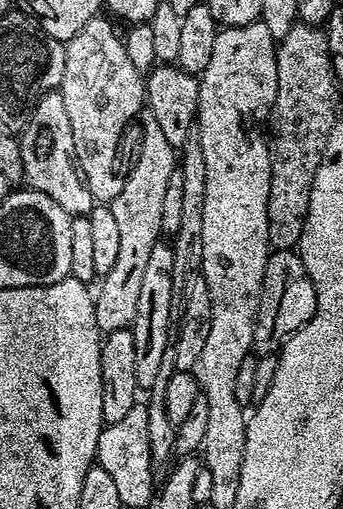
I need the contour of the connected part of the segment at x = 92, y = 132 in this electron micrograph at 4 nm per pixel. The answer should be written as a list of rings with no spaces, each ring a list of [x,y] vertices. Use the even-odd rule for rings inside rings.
[[[95,17],[92,21],[88,21],[88,25],[84,25],[84,29],[80,29],[80,33],[76,33],[76,37],[65,40],[66,56],[64,57],[64,77],[62,78],[62,86],[60,88],[64,97],[64,105],[68,108],[68,121],[72,125],[72,141],[74,142],[74,158],[78,160],[78,169],[82,172],[82,178],[85,179],[88,189],[92,193],[92,197],[99,204],[109,204],[111,199],[120,197],[120,189],[124,189],[124,181],[126,175],[118,172],[118,150],[122,147],[122,134],[126,131],[126,126],[130,122],[139,118],[140,112],[146,103],[146,84],[144,82],[143,72],[136,69],[136,65],[132,65],[132,60],[128,57],[128,49],[124,42],[123,36],[118,35],[118,31],[109,23],[109,18]]]

